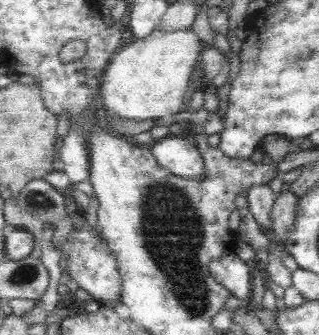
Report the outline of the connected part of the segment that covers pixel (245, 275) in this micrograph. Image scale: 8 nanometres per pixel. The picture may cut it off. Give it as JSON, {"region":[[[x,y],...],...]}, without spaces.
{"region":[[[237,253],[214,259],[209,263],[208,269],[217,284],[223,286],[229,295],[241,303],[251,301],[251,271]]]}

